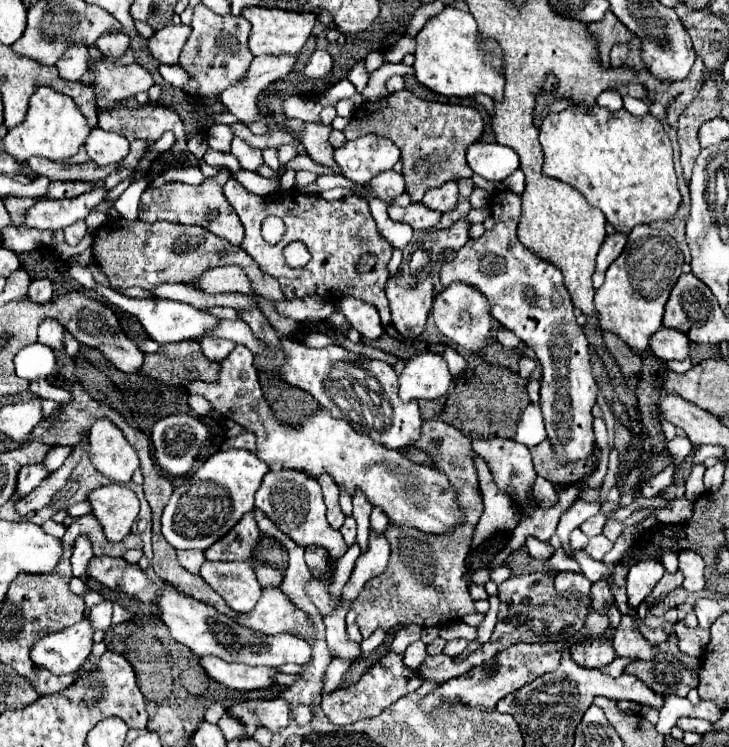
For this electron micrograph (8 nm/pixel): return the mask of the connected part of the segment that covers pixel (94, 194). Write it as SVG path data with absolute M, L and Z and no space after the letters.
M94 188L92 192L86 192L84 196L76 196L70 200L50 200L40 198L26 216L24 226L36 228L36 230L64 230L70 224L84 220L92 208L104 200L106 190Z

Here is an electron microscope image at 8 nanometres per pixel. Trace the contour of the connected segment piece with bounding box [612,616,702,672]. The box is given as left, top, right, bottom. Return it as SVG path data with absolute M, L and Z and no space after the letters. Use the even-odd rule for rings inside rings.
M622 616L622 622L620 626L616 628L616 634L614 634L614 640L612 640L612 646L614 646L614 654L616 658L620 656L628 656L632 660L650 660L654 658L658 652L670 652L674 654L676 658L680 658L688 668L692 670L698 670L700 672L700 664L702 660L700 658L692 658L692 656L686 656L686 654L680 654L678 650L678 638L673 632L670 632L670 638L668 642L662 642L658 646L652 646L642 634L640 630L636 628L634 620L630 616Z

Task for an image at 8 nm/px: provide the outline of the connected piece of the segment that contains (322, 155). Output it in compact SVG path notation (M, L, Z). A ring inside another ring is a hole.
M286 120L284 126L302 132L302 144L304 144L308 156L310 156L316 164L334 170L334 174L342 174L340 168L338 168L336 162L334 162L334 156L332 156L334 148L332 148L330 142L328 142L328 136L330 136L332 128L316 126L316 124L302 122L302 120Z

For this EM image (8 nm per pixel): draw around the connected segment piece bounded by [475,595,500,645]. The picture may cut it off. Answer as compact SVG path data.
M494 595L492 598L488 598L488 602L490 604L489 610L484 620L478 625L478 635L475 639L480 645L490 639L496 622L498 621L498 610L500 605L498 596Z

